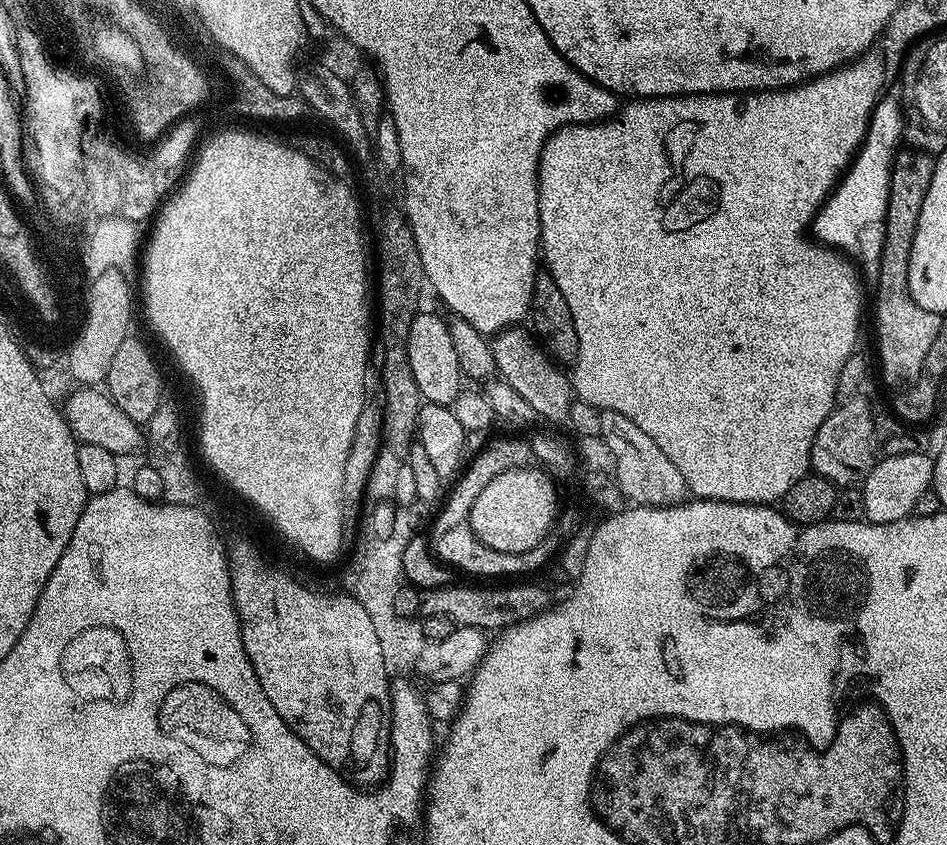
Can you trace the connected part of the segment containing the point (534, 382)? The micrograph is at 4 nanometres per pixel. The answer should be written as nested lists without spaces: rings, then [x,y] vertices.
[[[513,326],[495,333],[490,343],[499,379],[506,381],[526,402],[530,402],[533,413],[544,420],[567,421],[571,404],[574,401],[574,389],[569,373],[561,365],[553,362],[548,353],[540,347],[531,331]]]

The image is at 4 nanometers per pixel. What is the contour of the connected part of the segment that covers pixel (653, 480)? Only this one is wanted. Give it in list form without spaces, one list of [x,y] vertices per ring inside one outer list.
[[[600,410],[601,434],[599,439],[604,442],[612,456],[615,483],[625,499],[643,507],[668,507],[670,504],[681,503],[687,495],[687,484],[679,474],[677,467],[659,449],[658,444],[639,429],[637,425],[620,411]]]

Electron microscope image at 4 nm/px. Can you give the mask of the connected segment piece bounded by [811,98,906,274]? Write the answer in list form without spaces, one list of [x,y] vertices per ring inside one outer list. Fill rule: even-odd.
[[[881,99],[872,111],[868,133],[859,152],[812,222],[811,231],[815,239],[851,258],[861,273],[875,274],[880,268],[892,163],[901,147],[905,129],[905,105],[896,100]]]

